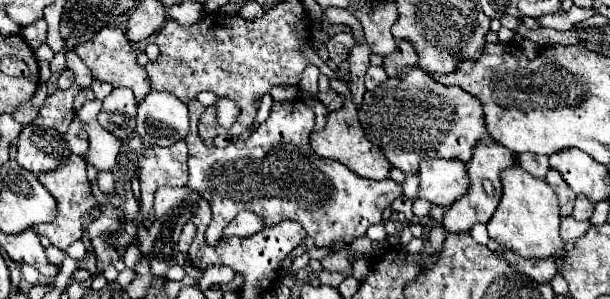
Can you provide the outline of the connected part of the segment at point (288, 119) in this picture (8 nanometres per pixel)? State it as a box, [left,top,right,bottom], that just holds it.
[187,99,403,249]

